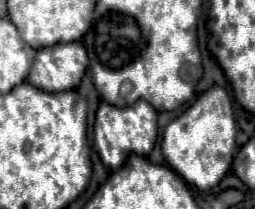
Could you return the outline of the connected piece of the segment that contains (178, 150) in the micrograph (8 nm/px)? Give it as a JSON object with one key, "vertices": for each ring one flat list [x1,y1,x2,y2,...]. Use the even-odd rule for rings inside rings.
{"vertices":[[212,86,202,92,196,102,178,118,174,118,162,138,162,154,170,168,174,168,190,186,198,190,212,190,230,170,236,148,236,122,230,96,224,88]]}

